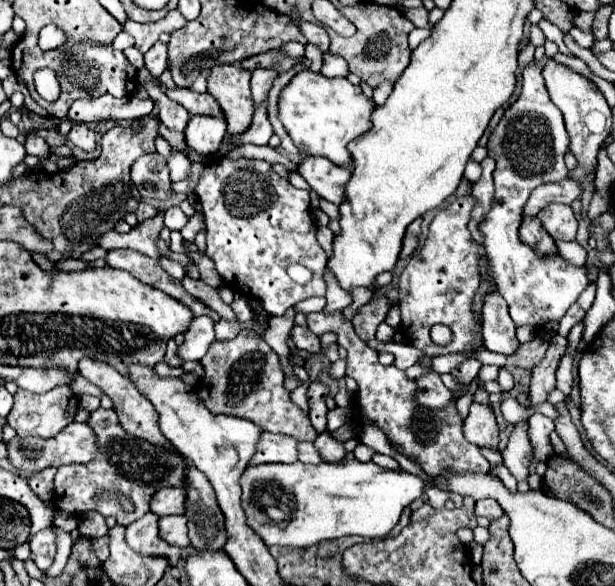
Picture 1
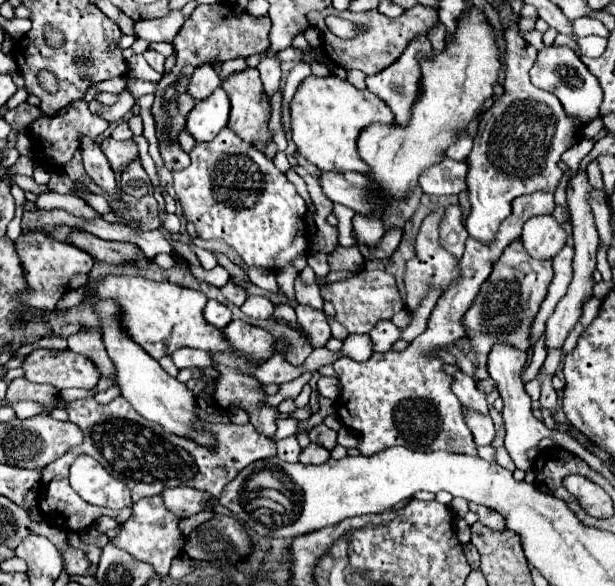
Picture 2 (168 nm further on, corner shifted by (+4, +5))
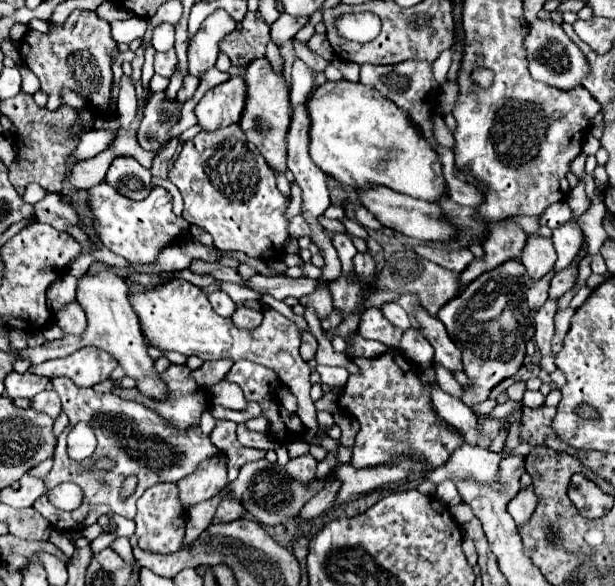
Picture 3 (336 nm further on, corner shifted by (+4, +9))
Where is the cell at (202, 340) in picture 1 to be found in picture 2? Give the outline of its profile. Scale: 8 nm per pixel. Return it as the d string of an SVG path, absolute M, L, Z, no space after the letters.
M217 300L207 302L203 316L205 316L207 324L213 324L213 328L225 328L231 322L231 310Z

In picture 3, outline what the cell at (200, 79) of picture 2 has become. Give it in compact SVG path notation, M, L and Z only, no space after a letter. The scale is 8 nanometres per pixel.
M215 10L207 16L189 44L189 74L201 76L207 68L215 66L219 42L233 30L235 20L225 10Z

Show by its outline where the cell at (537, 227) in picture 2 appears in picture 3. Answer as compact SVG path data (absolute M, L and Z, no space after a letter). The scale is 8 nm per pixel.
M531 234L527 238L525 248L523 248L521 262L533 282L541 280L545 274L549 274L553 270L553 264L555 264L553 242L549 238L541 238L537 234Z

